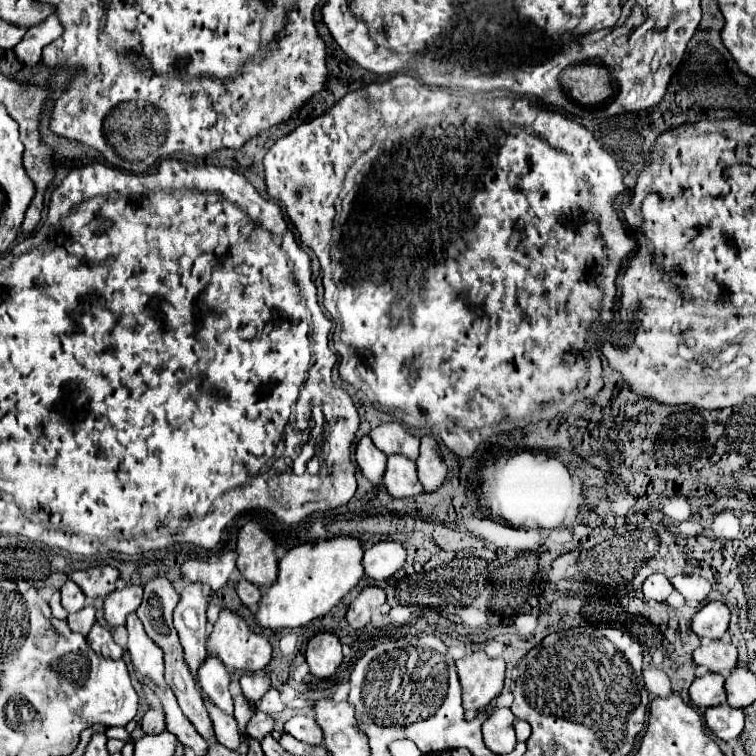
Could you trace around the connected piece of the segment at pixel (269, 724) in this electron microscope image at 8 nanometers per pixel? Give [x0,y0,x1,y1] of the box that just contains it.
[246,713,274,741]

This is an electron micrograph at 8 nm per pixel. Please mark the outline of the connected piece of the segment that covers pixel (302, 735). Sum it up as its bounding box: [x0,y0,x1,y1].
[284,715,324,745]

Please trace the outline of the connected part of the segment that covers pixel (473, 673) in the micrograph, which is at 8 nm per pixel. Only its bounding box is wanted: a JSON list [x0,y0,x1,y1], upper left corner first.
[456,651,504,711]

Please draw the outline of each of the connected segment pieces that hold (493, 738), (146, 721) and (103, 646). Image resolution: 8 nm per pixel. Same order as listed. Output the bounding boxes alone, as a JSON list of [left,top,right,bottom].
[[482,709,516,755],[140,711,164,735],[88,623,122,659]]

